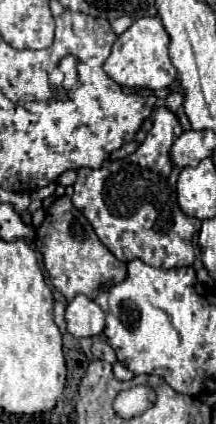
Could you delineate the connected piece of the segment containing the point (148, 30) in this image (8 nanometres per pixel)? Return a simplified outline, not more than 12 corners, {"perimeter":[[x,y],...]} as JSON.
{"perimeter":[[142,17],[112,45],[104,71],[128,89],[176,81],[170,35]]}

